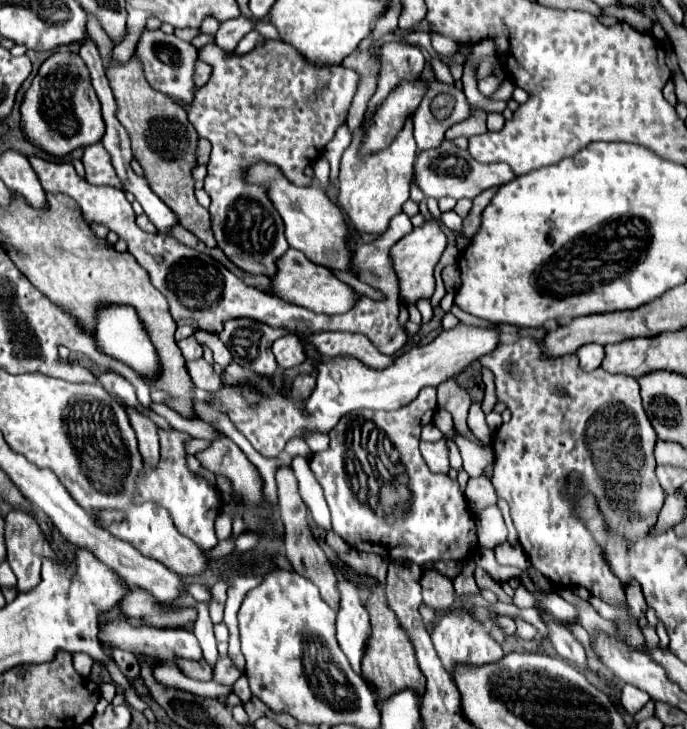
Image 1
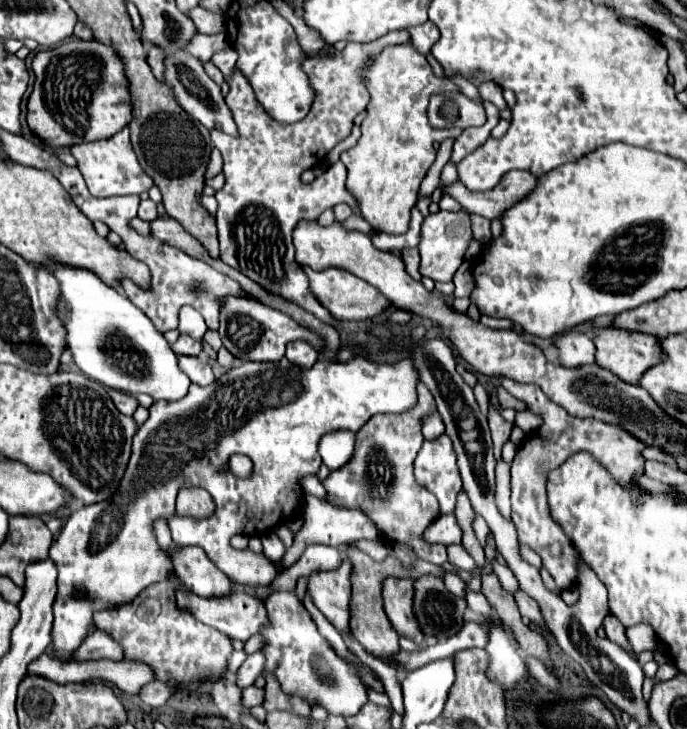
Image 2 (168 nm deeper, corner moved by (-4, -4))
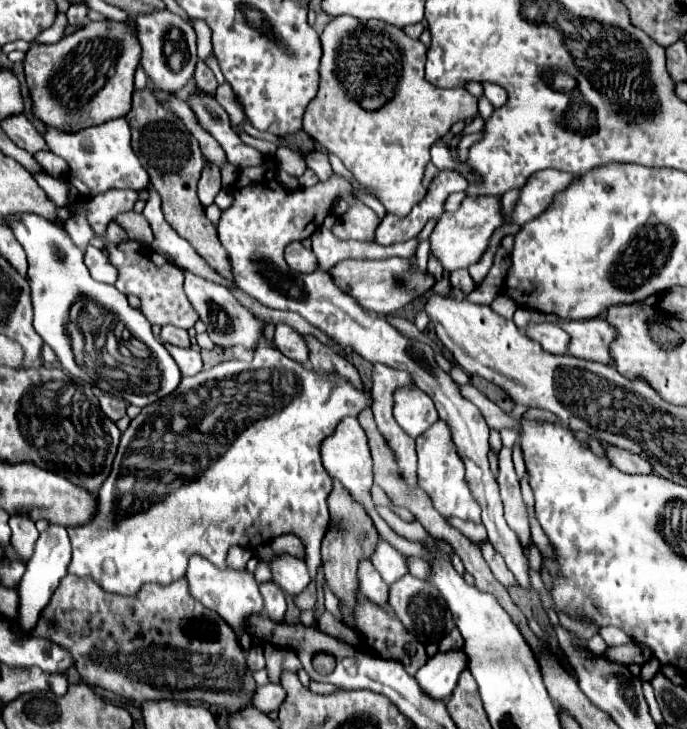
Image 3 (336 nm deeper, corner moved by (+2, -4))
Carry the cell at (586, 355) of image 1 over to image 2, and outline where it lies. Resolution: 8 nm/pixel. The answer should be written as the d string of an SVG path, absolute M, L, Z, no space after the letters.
M563 332L555 340L553 348L557 350L559 362L567 368L595 362L595 344L585 332Z

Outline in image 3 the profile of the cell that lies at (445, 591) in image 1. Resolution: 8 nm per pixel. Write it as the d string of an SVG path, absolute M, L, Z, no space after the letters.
M411 574L403 576L401 580L397 580L391 586L389 608L393 608L393 614L399 616L399 620L403 622L403 626L409 632L415 632L415 636L417 636L417 640L421 640L421 644L429 644L429 642L437 644L443 636L447 636L455 628L453 616L443 600L443 596L439 594L439 590L431 582L419 580Z

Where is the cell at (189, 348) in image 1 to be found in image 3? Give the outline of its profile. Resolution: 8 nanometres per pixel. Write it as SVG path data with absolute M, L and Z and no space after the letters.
M163 326L161 334L159 334L159 340L165 342L165 344L173 344L173 346L179 346L179 348L189 348L189 334L187 330L183 328L177 328L177 326Z

